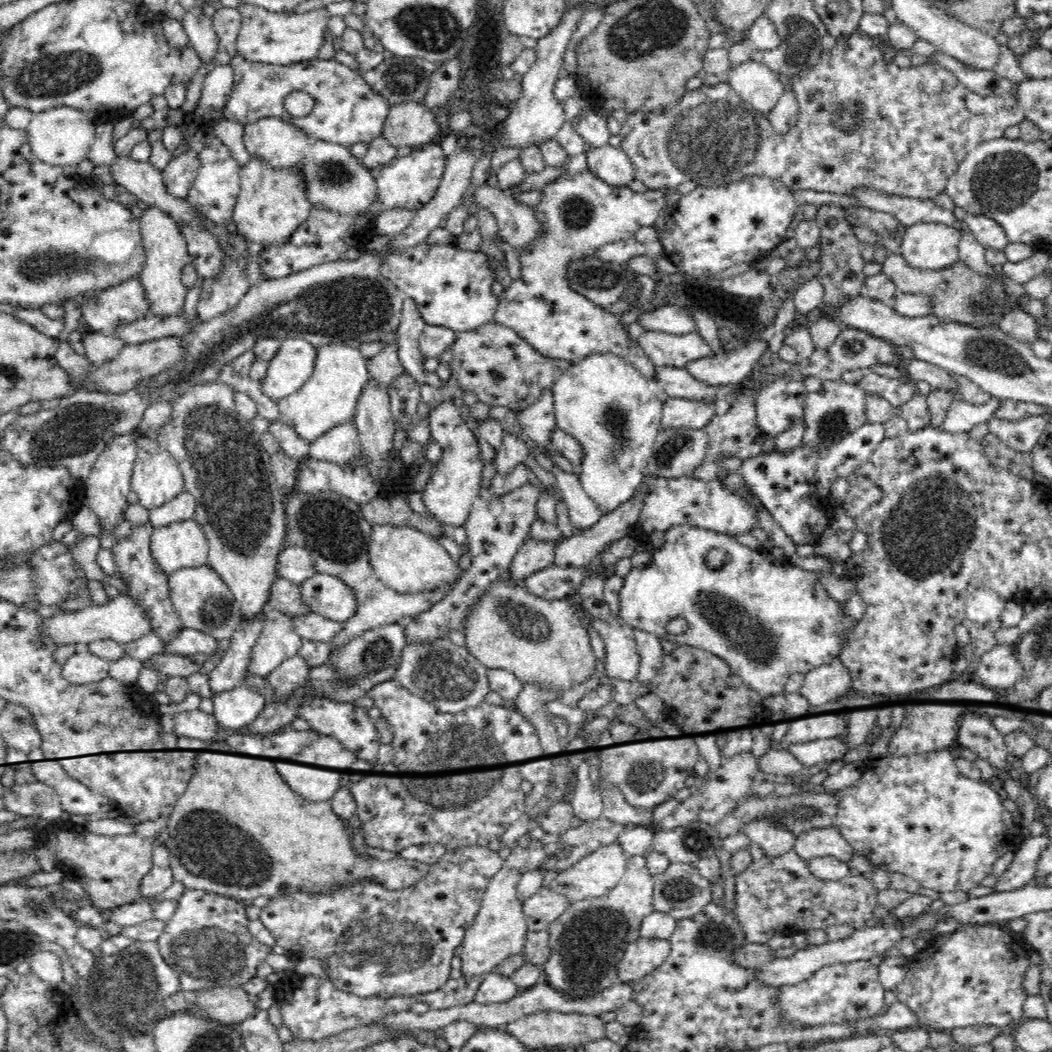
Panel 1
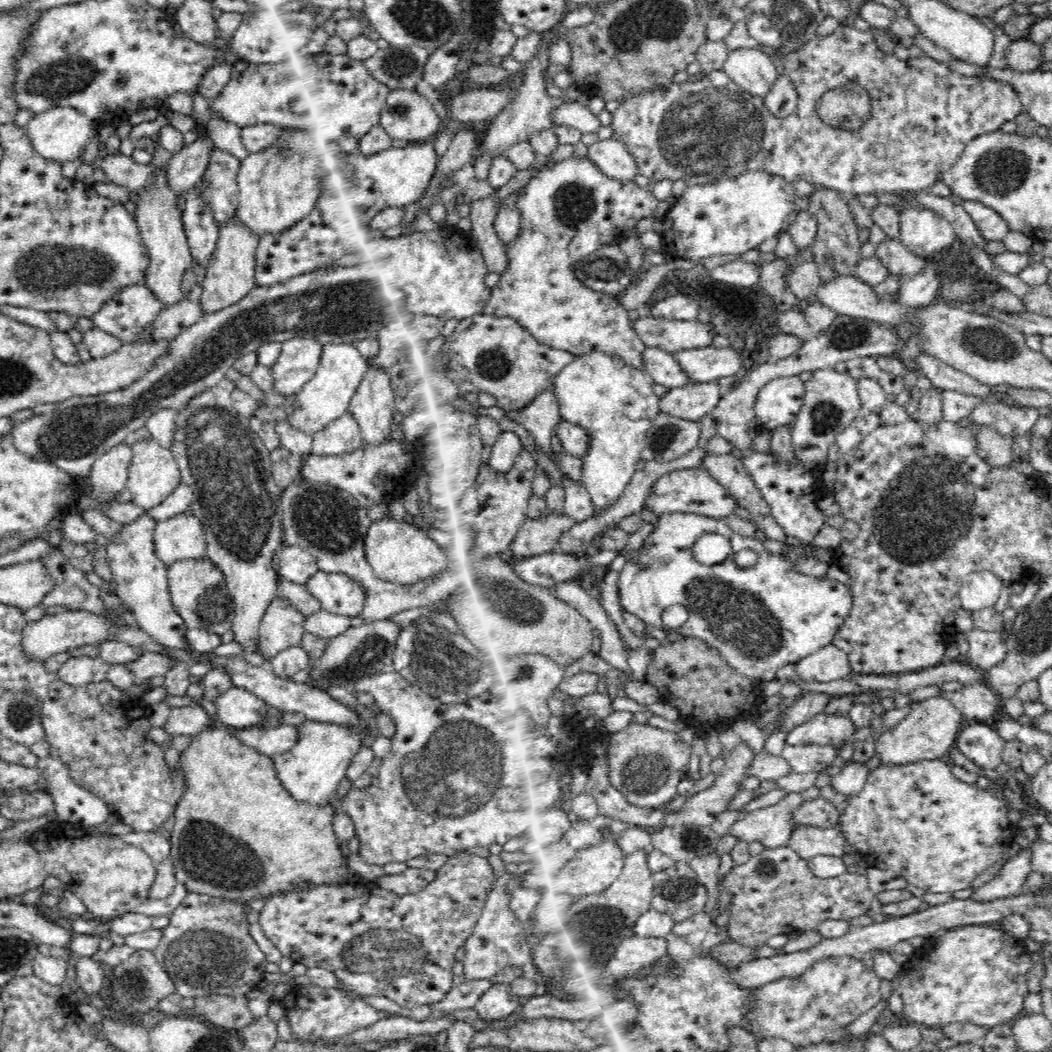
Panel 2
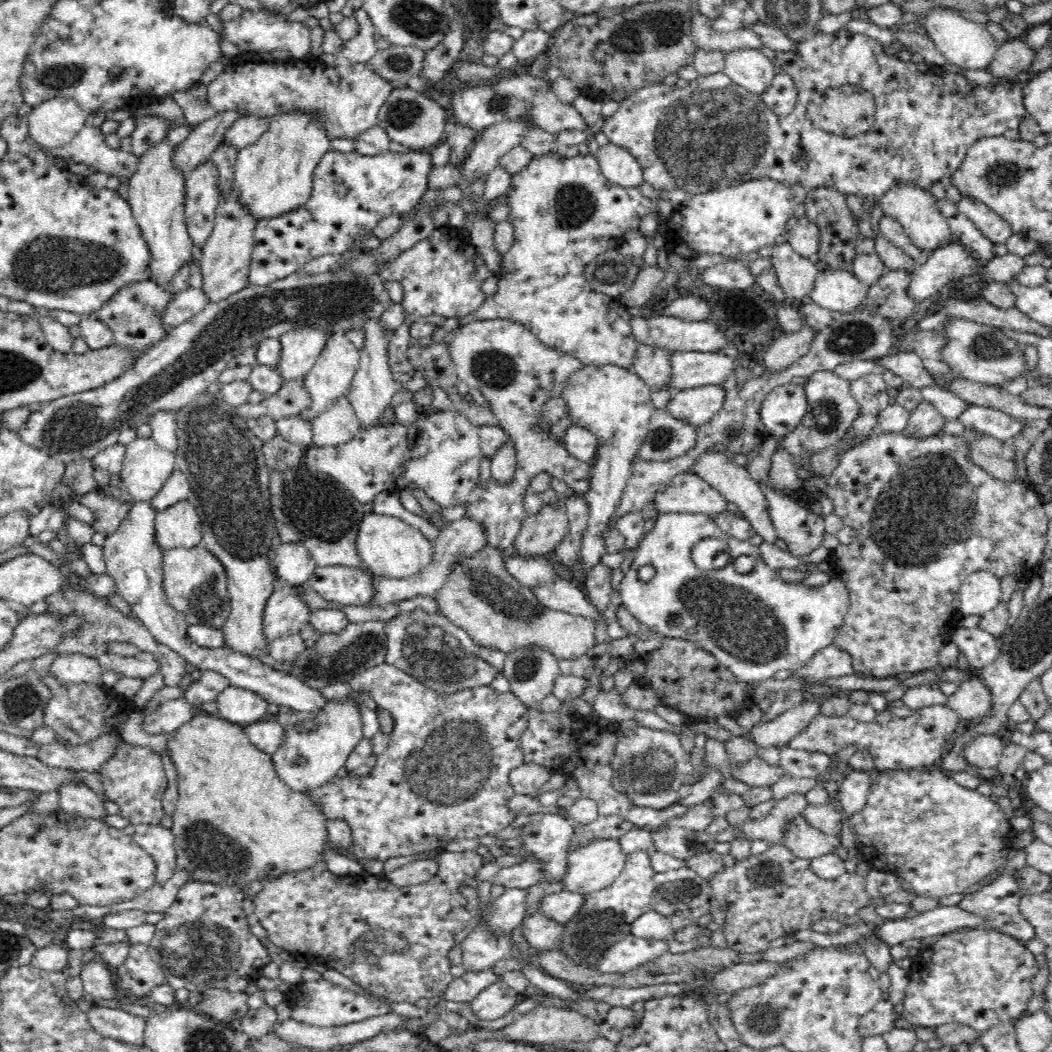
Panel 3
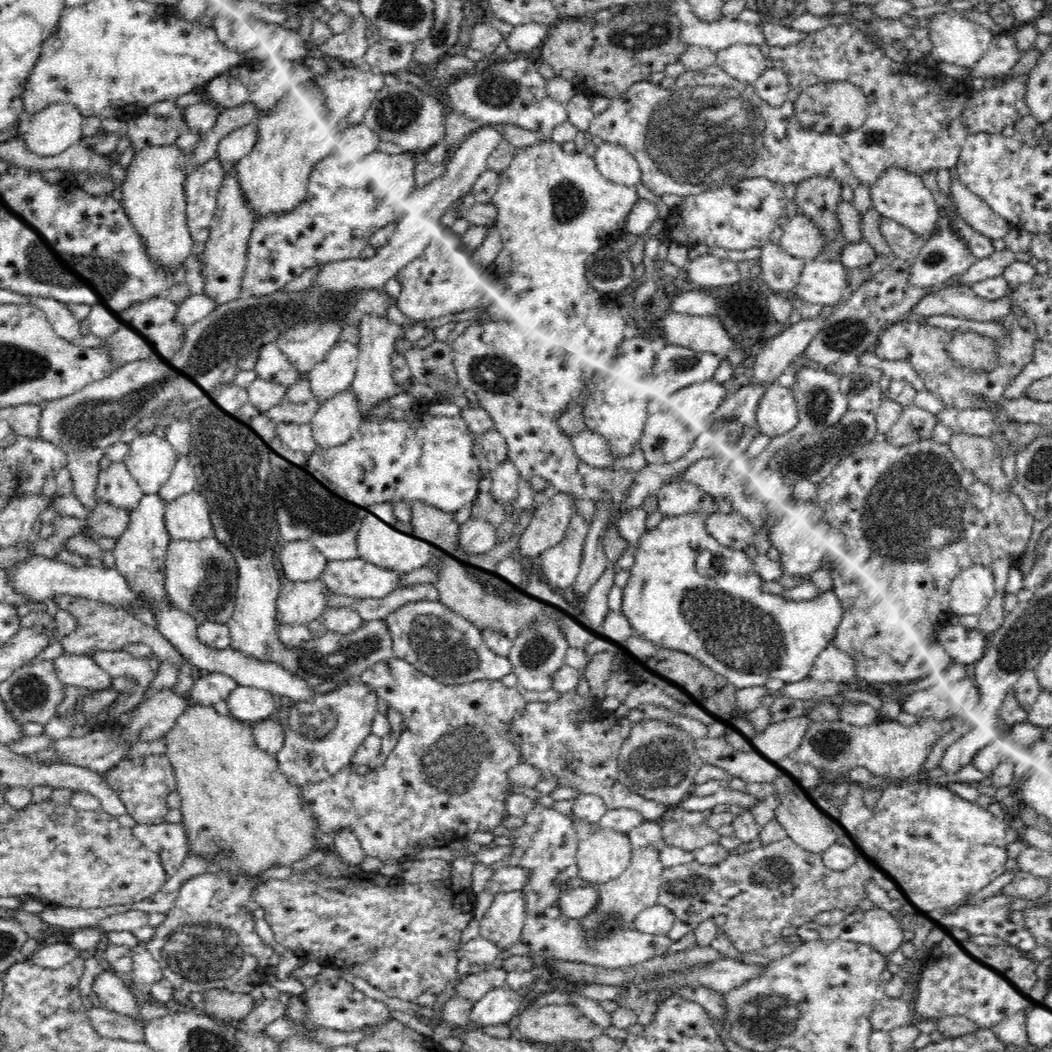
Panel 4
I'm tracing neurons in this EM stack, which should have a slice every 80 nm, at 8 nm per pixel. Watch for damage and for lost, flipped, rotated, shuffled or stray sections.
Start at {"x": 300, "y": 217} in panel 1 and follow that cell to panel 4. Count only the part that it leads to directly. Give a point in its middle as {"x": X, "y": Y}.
{"x": 295, "y": 136}

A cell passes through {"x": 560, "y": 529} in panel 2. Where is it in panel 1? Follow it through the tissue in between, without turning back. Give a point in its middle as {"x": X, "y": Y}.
{"x": 533, "y": 556}

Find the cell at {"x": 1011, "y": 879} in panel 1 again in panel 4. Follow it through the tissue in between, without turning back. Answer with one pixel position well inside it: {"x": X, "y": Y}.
{"x": 991, "y": 917}

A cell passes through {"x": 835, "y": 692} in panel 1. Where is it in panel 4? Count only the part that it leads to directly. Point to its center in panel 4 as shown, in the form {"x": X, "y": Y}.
{"x": 832, "y": 664}

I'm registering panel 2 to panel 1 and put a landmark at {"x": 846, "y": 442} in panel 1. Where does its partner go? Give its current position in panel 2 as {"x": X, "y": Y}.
{"x": 844, "y": 432}

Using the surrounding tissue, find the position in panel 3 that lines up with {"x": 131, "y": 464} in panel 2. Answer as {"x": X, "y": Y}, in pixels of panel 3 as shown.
{"x": 129, "y": 459}

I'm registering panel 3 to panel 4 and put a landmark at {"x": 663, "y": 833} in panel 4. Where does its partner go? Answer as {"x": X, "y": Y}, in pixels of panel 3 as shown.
{"x": 655, "y": 835}

